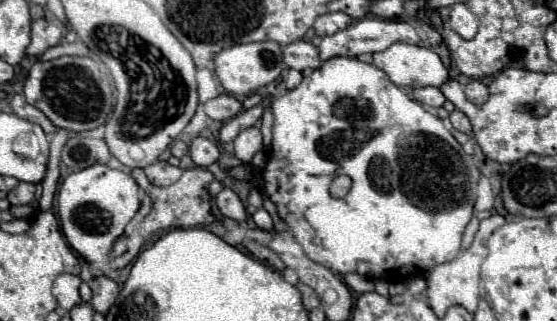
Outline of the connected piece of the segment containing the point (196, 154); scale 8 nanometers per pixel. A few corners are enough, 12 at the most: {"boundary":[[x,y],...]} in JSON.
{"boundary":[[198,136],[190,144],[196,166],[208,168],[220,152],[212,140]]}

